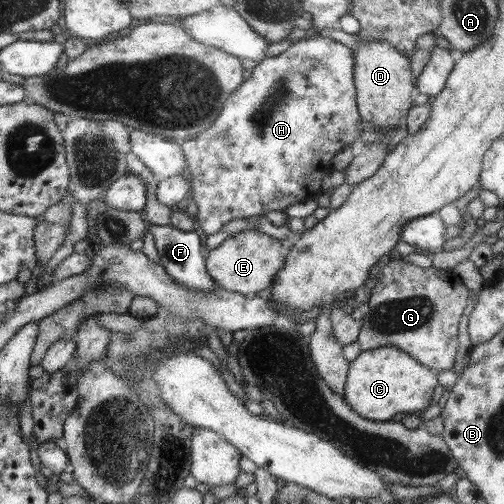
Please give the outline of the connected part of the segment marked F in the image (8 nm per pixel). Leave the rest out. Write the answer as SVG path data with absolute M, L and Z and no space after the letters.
M152 225L148 226L148 231L154 235L156 240L156 249L158 249L160 257L159 265L170 275L170 278L174 278L178 282L179 286L194 293L212 293L218 288L214 279L207 272L202 240L196 231L183 232L172 225Z

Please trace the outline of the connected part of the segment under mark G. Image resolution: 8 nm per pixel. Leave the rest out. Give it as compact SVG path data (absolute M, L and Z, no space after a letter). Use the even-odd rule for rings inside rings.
M402 257L392 259L377 275L377 284L365 307L358 341L362 351L378 347L398 348L422 366L439 372L453 368L458 348L458 324L469 302L469 291L453 271L419 268Z

